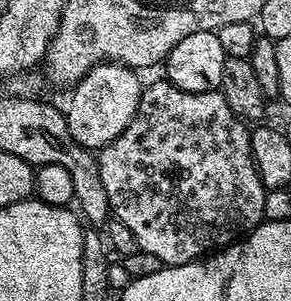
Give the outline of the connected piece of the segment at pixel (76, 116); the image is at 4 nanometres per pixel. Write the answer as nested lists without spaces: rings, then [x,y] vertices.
[[[104,61],[95,65],[70,90],[71,102],[65,106],[69,134],[86,147],[102,147],[109,144],[139,111],[139,97],[144,86],[139,85],[140,74],[125,65],[116,65],[114,61]]]

